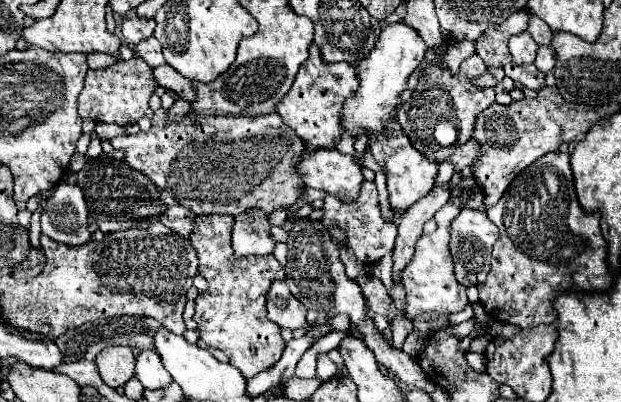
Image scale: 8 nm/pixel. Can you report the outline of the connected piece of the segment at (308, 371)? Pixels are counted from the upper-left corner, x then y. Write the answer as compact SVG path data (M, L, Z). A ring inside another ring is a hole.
M313 348L307 350L295 368L295 376L297 378L315 378L315 358L317 358L317 352Z

